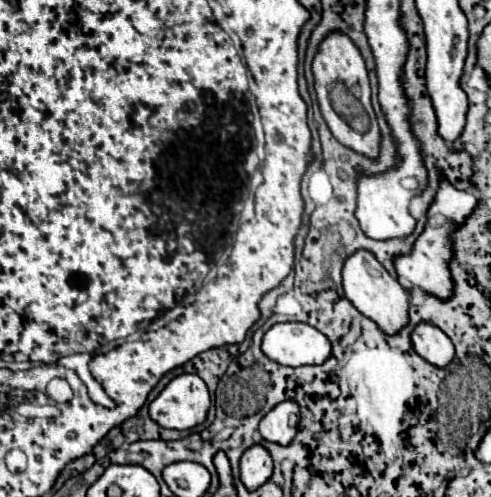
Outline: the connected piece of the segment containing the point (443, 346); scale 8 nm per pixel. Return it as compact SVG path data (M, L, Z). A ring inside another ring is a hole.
M419 324L411 334L415 352L423 356L429 364L437 368L445 368L455 358L455 346L445 332L441 332L433 324Z

